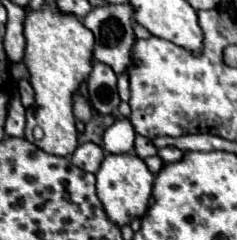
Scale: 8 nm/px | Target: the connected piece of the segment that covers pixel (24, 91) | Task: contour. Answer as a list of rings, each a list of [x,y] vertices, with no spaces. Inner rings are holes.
[[[20,80],[18,90],[20,90],[20,96],[22,96],[22,106],[24,106],[24,108],[32,108],[34,94],[32,94],[32,86],[30,86],[30,82],[28,82],[28,80]]]

